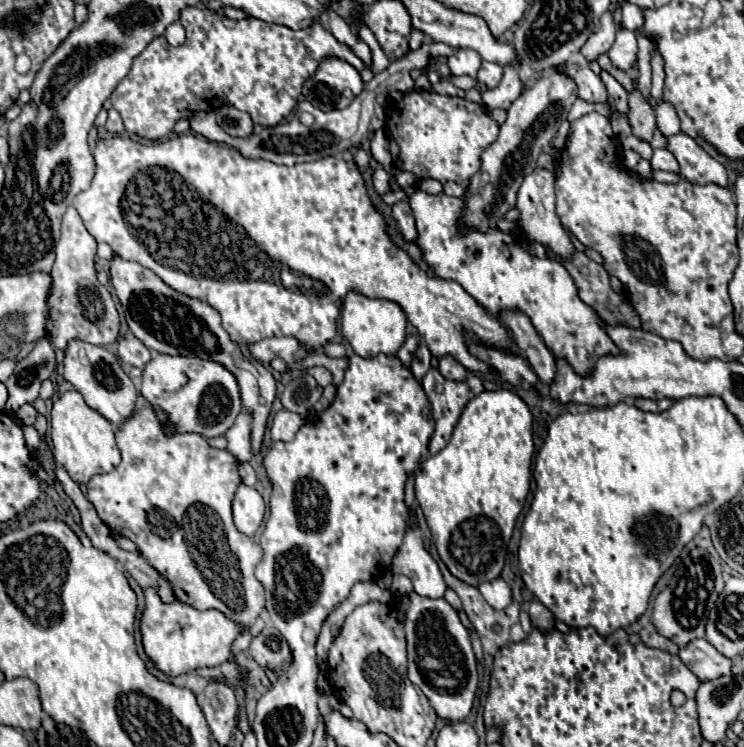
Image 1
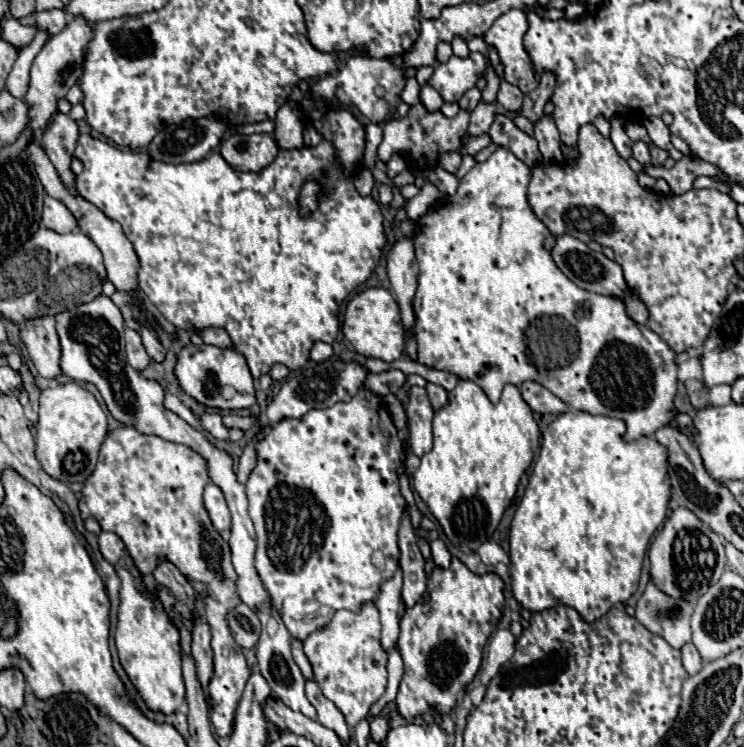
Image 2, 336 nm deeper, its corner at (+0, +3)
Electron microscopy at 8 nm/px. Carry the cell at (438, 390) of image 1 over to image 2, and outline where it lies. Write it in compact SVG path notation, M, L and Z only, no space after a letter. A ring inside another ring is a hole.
M424 387L410 389L410 403L406 407L408 425L410 425L410 445L416 457L422 457L432 449L432 419L434 409L428 401L428 393Z

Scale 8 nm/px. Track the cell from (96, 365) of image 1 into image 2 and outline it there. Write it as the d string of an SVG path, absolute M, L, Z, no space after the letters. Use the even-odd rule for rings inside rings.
M52 317L24 321L20 329L20 337L42 377L56 379L62 375L60 373L60 339L56 337L56 323Z

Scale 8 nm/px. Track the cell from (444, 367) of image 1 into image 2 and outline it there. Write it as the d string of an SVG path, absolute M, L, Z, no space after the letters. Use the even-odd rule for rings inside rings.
M428 383L426 385L426 391L428 391L428 397L430 397L430 403L432 407L438 411L440 407L444 407L444 401L448 401L448 391L436 383Z

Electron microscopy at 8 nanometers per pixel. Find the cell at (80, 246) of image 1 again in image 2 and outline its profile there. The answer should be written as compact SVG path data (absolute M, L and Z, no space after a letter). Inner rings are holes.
M54 197L44 199L42 221L48 229L52 229L56 233L70 233L70 231L80 229L80 223L76 221L74 213L70 209L64 209L64 203L56 201Z

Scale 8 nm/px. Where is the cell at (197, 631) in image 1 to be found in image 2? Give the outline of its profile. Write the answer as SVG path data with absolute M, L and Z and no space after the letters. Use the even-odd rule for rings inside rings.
M102 531L98 543L100 543L100 553L116 569L122 581L118 627L116 627L116 647L118 647L120 663L150 709L172 713L180 707L182 689L184 689L180 631L166 615L166 609L160 601L150 599L144 591L132 587L132 581L142 581L142 575L136 569L132 557L128 557L128 551L124 549L124 541L120 541L116 533Z

